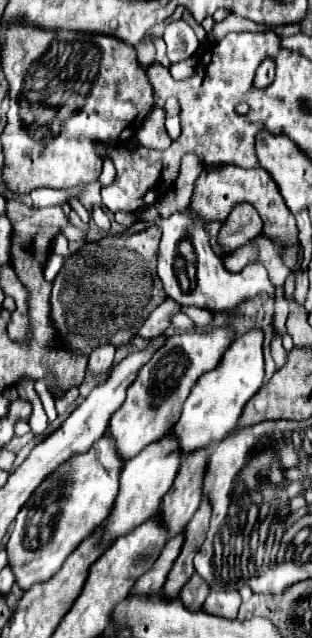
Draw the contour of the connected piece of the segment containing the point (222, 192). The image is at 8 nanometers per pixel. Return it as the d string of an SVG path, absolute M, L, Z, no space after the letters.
M235 165L229 167L207 167L203 169L201 177L195 183L194 192L191 198L191 207L201 215L205 221L225 221L229 211L237 203L247 203L257 209L261 219L265 221L265 235L279 245L279 239L285 243L295 243L295 217L293 213L285 207L285 201L281 199L281 193L277 191L273 179L265 175L261 167L253 169L241 169Z

